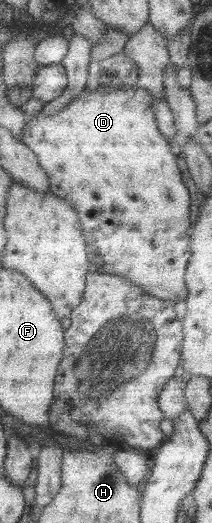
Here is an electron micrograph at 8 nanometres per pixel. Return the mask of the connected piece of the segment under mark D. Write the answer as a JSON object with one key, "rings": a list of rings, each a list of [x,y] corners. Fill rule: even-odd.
{"rings":[[[130,82],[123,88],[118,88],[110,92],[90,92],[84,89],[67,106],[58,110],[55,114],[45,116],[43,113],[35,113],[28,116],[26,125],[22,129],[19,141],[21,141],[36,157],[38,166],[44,171],[48,178],[48,191],[59,196],[60,199],[67,201],[76,211],[80,224],[80,233],[84,237],[87,257],[90,263],[97,268],[102,268],[104,273],[114,276],[120,276],[130,281],[132,284],[140,287],[142,292],[156,297],[158,300],[169,300],[173,303],[180,302],[186,298],[187,290],[184,284],[184,271],[186,263],[190,257],[190,236],[186,230],[190,227],[188,219],[188,206],[190,194],[186,192],[184,184],[180,182],[180,169],[176,165],[176,156],[170,152],[170,146],[166,138],[158,132],[154,116],[151,110],[151,96],[142,88],[136,85],[136,82]]]}

